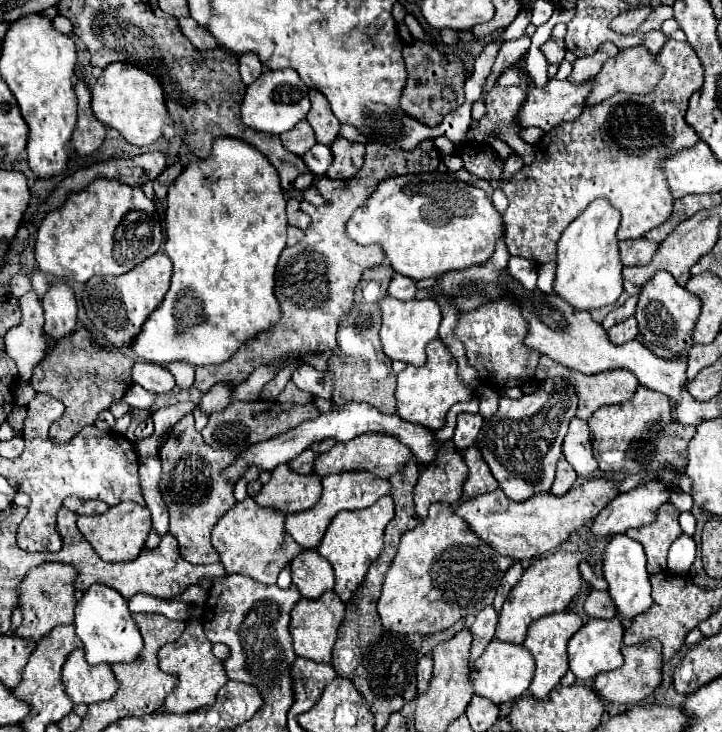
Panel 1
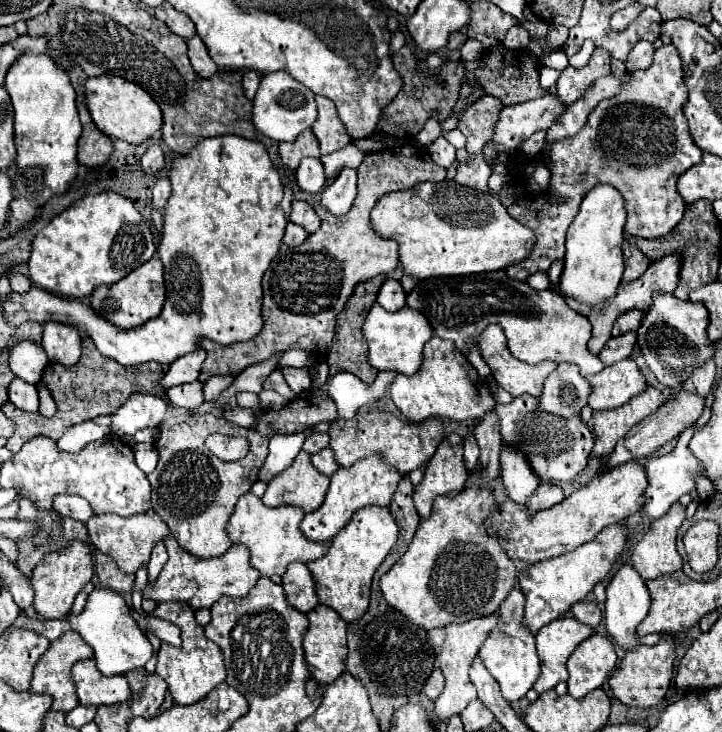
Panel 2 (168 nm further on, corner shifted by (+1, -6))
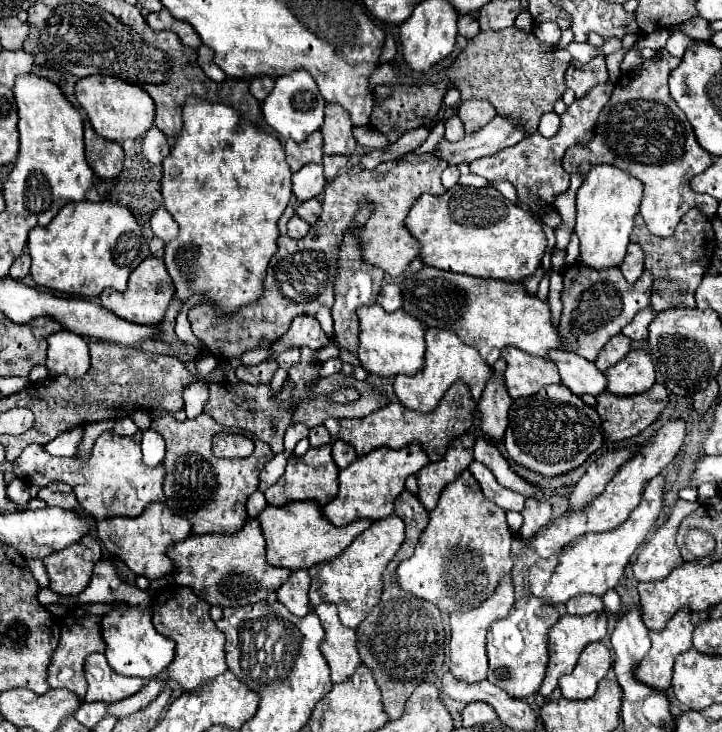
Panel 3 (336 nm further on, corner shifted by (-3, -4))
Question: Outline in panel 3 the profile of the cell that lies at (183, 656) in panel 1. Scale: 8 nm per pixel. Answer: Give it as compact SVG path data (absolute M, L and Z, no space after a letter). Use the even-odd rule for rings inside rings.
M164 586L164 590L158 592L154 604L154 628L162 636L176 642L176 654L174 662L168 666L168 678L176 680L186 692L194 692L202 684L214 680L228 670L224 662L224 634L210 620L208 610L210 606L184 586Z

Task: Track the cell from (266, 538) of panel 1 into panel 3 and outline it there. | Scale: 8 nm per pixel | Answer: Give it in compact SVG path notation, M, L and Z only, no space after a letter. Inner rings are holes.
M288 502L286 506L266 506L256 520L262 526L262 534L266 538L266 562L274 568L286 568L286 570L298 570L298 568L310 568L312 564L332 560L338 556L360 532L364 532L372 522L368 520L356 520L348 526L336 528L332 526L318 508L316 502Z

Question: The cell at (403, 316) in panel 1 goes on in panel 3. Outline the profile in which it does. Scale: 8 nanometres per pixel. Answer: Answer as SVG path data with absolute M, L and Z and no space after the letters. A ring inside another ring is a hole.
M378 304L358 308L360 318L360 348L358 358L362 368L376 376L398 376L414 374L424 366L424 326L418 318L406 314L404 310L386 312Z

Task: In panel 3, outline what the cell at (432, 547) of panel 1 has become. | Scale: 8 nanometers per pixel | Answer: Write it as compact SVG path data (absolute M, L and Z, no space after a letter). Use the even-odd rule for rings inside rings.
M464 470L454 484L442 490L414 554L398 564L396 582L408 594L436 604L442 612L466 612L492 596L502 578L512 572L510 544L512 534L506 524L506 512L494 506L482 494L474 476Z

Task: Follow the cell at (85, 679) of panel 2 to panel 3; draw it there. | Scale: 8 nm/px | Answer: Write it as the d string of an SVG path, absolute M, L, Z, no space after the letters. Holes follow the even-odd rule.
M90 654L86 658L84 676L88 680L88 692L84 698L86 702L120 702L128 696L134 696L144 686L142 678L126 678L114 674L104 654Z

